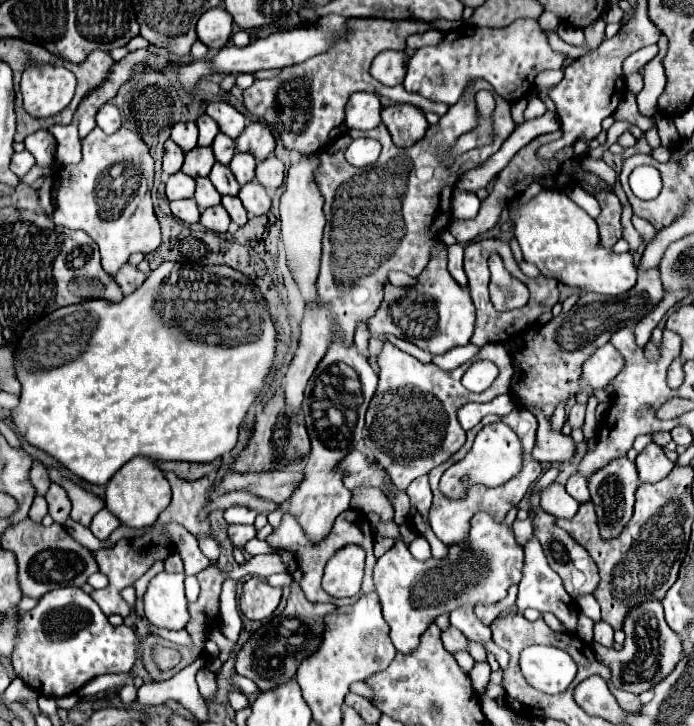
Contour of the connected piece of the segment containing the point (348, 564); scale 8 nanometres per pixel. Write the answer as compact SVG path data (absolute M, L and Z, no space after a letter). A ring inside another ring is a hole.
M348 546L336 552L326 564L322 588L334 598L356 596L362 584L360 568L364 568L364 550L360 546Z

